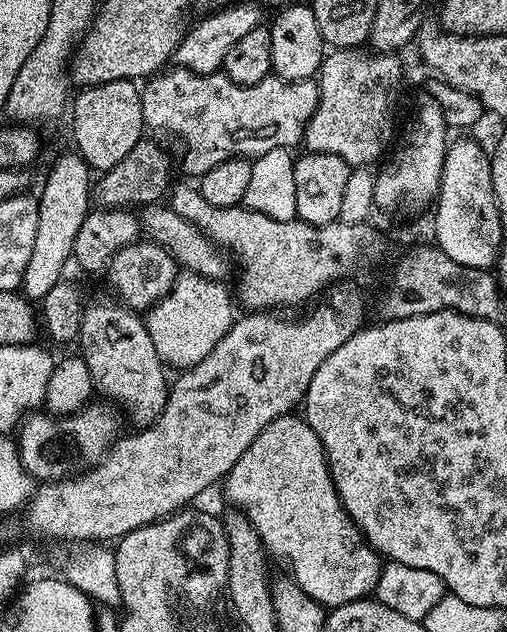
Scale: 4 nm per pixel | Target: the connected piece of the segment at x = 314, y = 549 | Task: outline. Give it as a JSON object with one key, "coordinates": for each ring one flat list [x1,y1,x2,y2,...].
{"coordinates":[[294,413,281,415,265,427,253,444,249,444,245,456,233,464,226,476,227,498,234,509,246,514,268,555,274,561,276,558,287,565,286,573,291,581,296,582,313,601,324,608,358,602,374,591,381,569,381,555,367,543,339,503,317,432,313,432,311,425,302,417,295,417]]}

